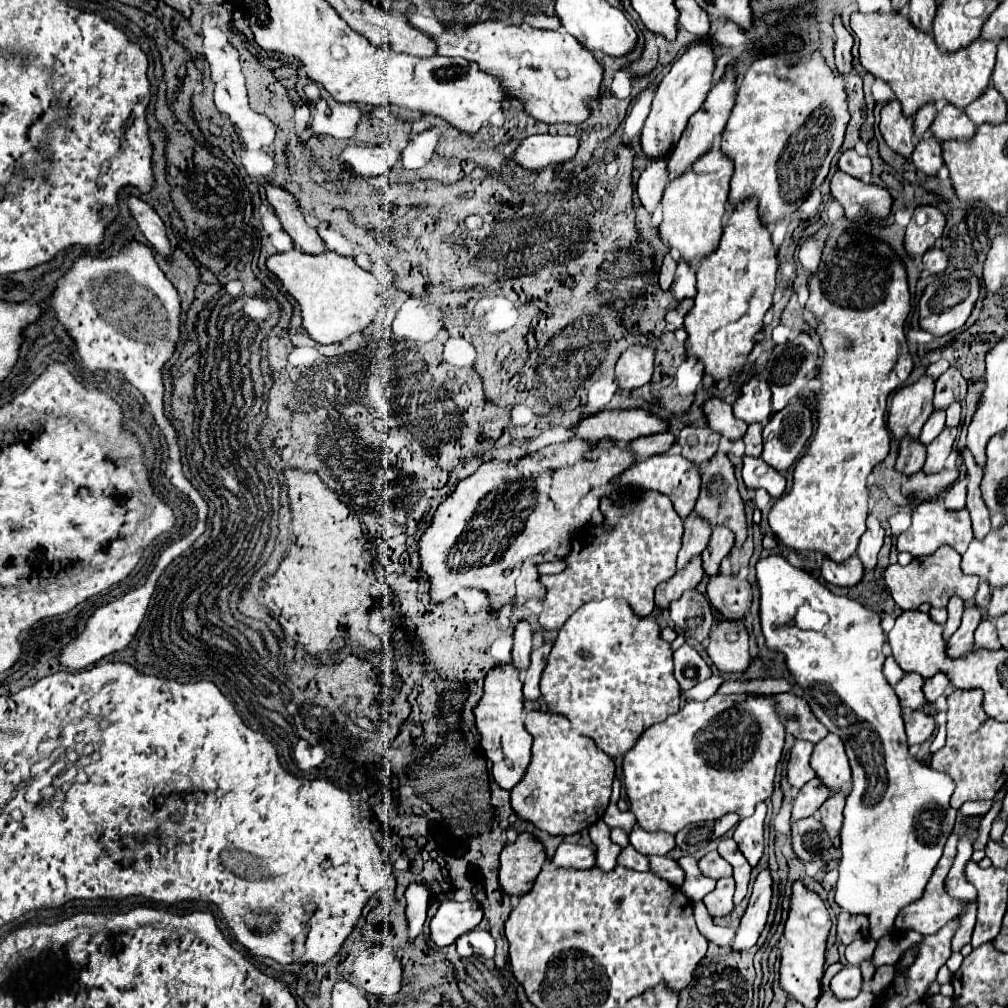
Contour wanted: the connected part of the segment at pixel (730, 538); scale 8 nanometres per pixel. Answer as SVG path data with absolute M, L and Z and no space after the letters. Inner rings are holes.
M714 527L710 543L702 553L702 567L708 577L720 573L720 563L732 551L732 547L734 547L734 533L726 527Z

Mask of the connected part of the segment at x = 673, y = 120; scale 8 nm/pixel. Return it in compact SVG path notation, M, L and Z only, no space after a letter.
M694 41L690 45L690 49L680 59L674 61L672 69L664 75L664 79L660 81L660 85L656 89L650 115L646 117L646 123L642 129L640 147L648 159L660 159L660 157L670 155L670 151L674 149L674 143L678 143L682 131L686 129L688 119L702 107L702 103L710 91L714 67L716 67L716 63L714 63L712 49L704 41Z

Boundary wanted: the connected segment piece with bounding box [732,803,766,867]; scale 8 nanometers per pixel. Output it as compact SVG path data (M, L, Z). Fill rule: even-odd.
M758 803L754 815L750 815L748 819L740 819L734 827L732 837L752 867L756 867L764 851L764 819L766 819L766 805Z

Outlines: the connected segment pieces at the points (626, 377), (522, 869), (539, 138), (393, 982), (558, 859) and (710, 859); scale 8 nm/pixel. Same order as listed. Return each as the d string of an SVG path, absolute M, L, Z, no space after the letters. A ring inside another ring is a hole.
M630 347L616 363L616 381L622 393L646 385L654 371L654 347Z
M528 833L518 835L518 839L506 845L500 855L498 883L502 891L510 897L524 897L532 889L544 861L544 847Z
M530 135L520 141L512 161L528 171L542 171L550 165L570 161L580 147L578 137L564 135Z
M370 947L362 951L354 963L348 981L364 993L372 993L378 997L392 997L400 991L402 965L400 959L380 947Z
M560 843L552 865L558 869L590 869L594 867L594 849L584 845L572 845L572 843Z
M716 851L706 853L700 861L698 867L702 871L702 875L712 877L712 879L720 879L720 877L730 877L732 875L732 867L728 861L724 861Z

